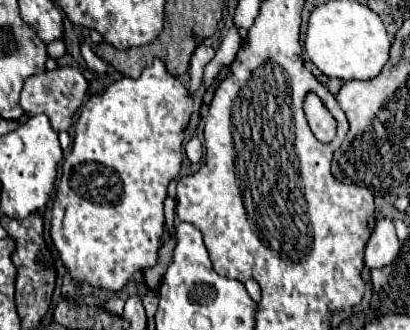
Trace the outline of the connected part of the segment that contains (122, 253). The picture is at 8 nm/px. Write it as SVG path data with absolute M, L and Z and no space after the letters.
M155 59L139 79L123 77L101 95L89 97L75 123L71 153L63 161L63 175L53 203L51 241L59 251L75 285L91 285L105 291L121 291L135 271L157 265L161 237L165 233L163 201L167 185L179 175L183 161L183 139L193 111L193 99L181 81L167 73Z

